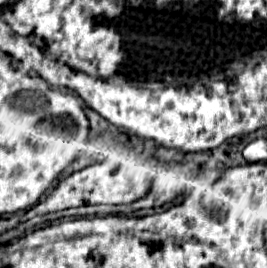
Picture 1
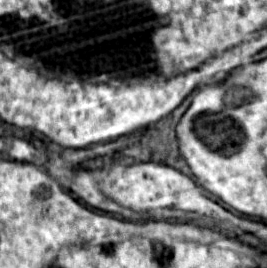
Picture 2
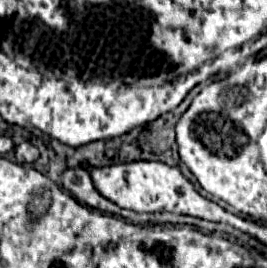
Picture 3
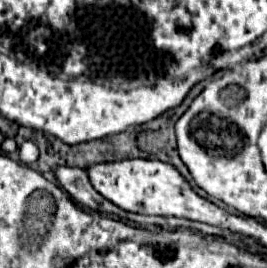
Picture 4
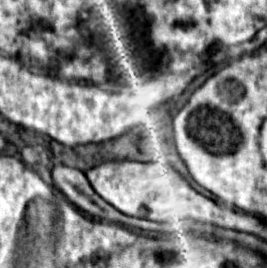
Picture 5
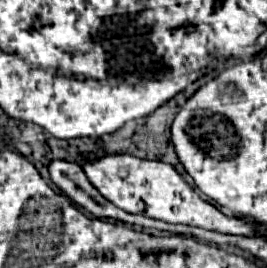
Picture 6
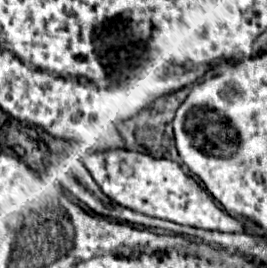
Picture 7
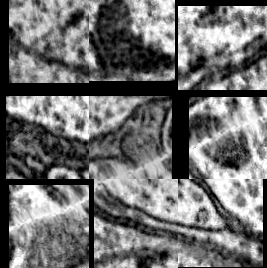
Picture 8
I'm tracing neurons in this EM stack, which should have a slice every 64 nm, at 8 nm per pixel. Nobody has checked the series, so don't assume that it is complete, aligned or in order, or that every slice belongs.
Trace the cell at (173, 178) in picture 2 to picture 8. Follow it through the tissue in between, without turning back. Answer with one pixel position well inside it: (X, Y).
(164, 189)

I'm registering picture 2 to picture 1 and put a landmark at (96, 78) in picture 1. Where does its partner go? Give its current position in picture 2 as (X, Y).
(175, 75)

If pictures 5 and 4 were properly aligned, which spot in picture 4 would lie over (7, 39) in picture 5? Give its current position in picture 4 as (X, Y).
(6, 35)

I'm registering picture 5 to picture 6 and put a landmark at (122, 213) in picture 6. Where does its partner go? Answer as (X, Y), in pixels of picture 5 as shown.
(123, 217)

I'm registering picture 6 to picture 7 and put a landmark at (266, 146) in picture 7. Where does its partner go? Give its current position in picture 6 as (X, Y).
(263, 148)

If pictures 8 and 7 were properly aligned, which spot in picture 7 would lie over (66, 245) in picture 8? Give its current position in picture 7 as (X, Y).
(56, 239)

